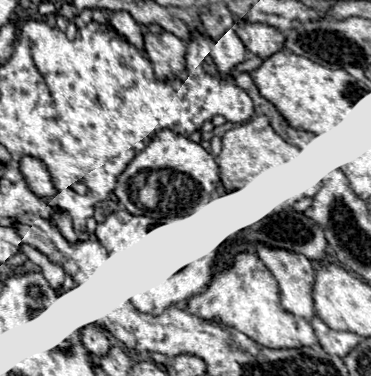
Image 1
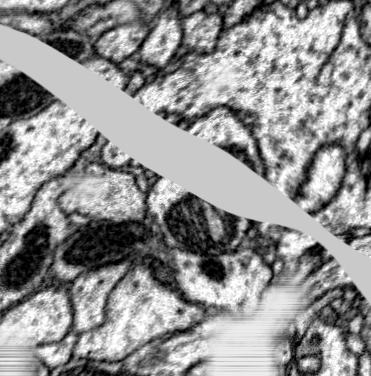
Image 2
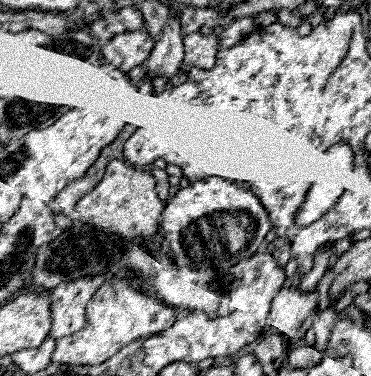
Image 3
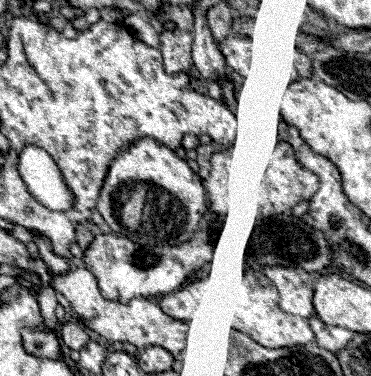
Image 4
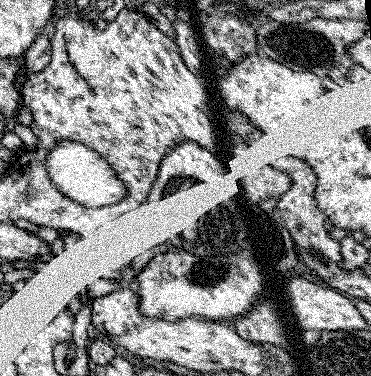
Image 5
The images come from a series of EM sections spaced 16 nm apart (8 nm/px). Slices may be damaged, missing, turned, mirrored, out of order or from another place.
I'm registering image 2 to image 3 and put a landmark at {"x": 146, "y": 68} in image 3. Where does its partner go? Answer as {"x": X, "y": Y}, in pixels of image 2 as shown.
{"x": 138, "y": 58}

